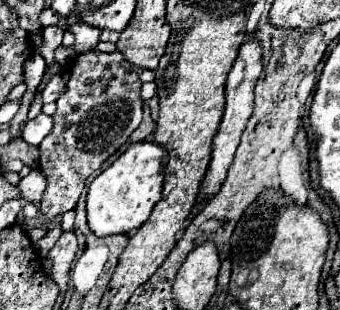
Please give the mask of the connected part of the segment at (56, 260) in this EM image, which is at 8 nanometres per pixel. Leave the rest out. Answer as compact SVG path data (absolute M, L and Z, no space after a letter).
M63 233L61 239L55 243L55 247L47 253L47 259L51 261L51 279L65 289L69 281L69 269L77 253L77 239L73 233Z

